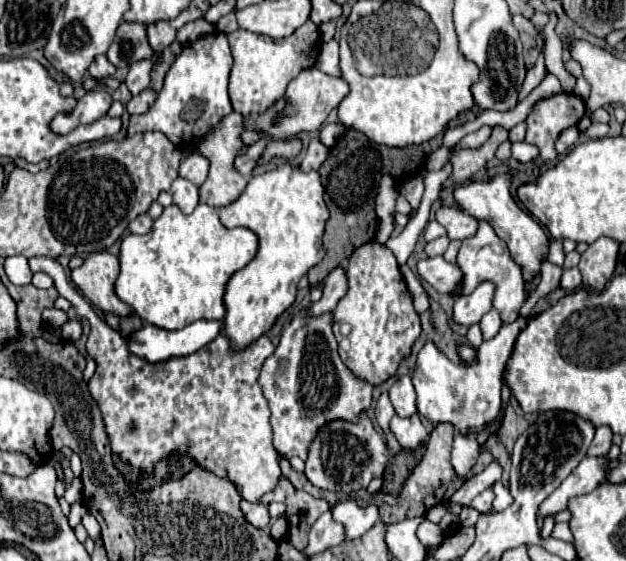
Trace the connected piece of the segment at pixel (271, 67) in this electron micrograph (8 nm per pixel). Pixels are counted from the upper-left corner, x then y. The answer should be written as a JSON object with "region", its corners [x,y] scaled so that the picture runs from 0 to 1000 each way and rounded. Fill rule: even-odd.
{"region":[[[498,36],[479,46],[466,64],[447,71],[406,61],[387,50],[371,57],[364,71],[374,100],[374,118],[367,128],[367,178],[371,178],[371,193],[390,207],[415,203],[435,182],[450,175],[460,146],[473,139],[482,125],[502,118],[514,78],[511,53]]]}

